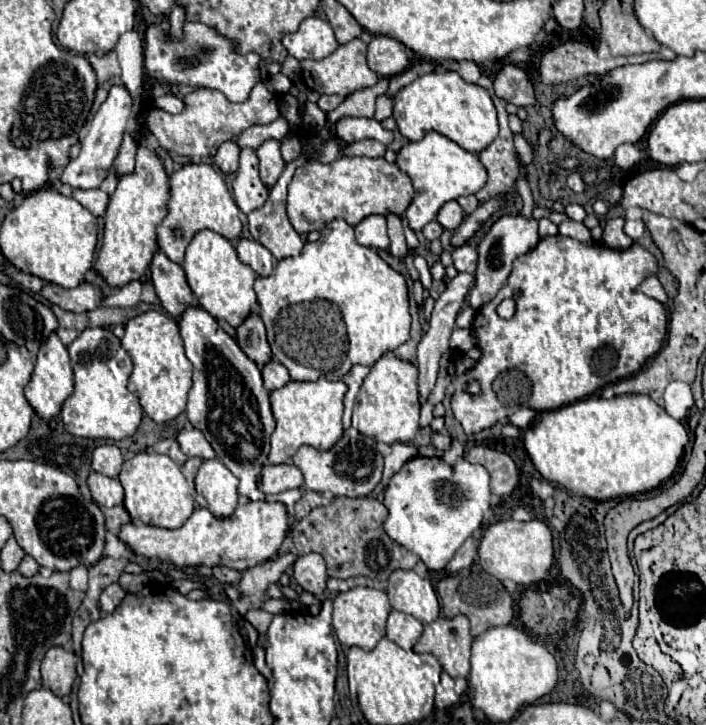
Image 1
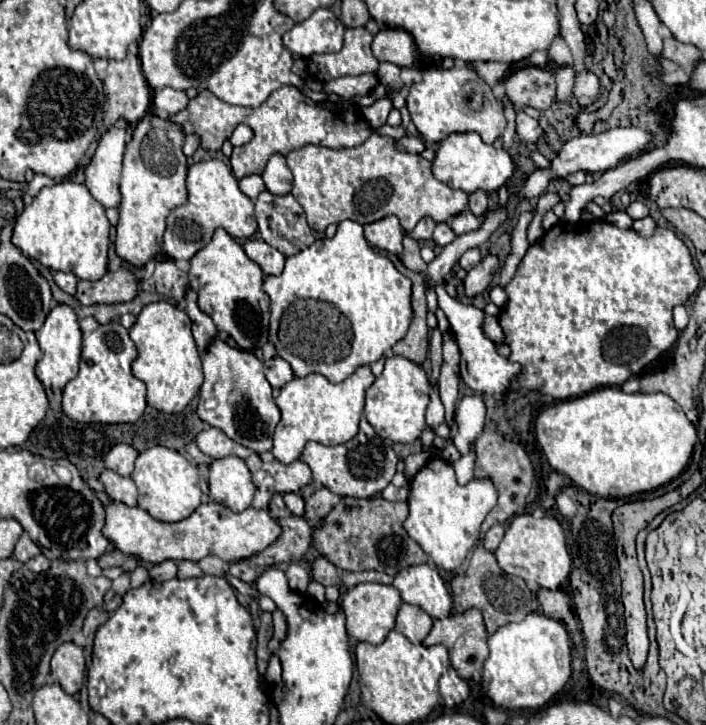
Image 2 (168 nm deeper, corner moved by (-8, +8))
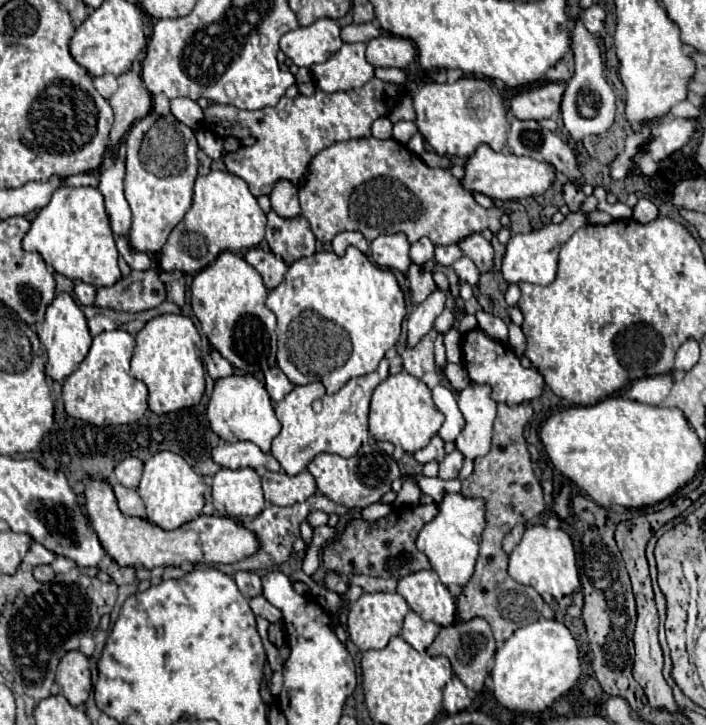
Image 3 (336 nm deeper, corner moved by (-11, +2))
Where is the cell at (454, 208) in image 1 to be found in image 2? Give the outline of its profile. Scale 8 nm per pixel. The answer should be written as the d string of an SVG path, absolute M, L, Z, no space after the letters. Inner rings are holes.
M467 210L467 212L463 212L463 214L455 216L455 218L451 218L449 226L453 228L453 232L455 232L457 236L461 236L461 234L467 234L467 232L477 230L477 228L481 226L481 220Z

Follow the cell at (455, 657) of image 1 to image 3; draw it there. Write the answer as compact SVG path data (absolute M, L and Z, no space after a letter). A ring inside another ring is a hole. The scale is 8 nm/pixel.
M472 618L468 622L460 620L460 622L454 622L452 626L440 628L440 634L436 636L436 640L430 644L426 652L430 656L438 656L438 654L448 656L454 674L464 682L464 686L468 690L480 692L484 688L484 680L488 676L488 668L494 658L494 636L484 618Z

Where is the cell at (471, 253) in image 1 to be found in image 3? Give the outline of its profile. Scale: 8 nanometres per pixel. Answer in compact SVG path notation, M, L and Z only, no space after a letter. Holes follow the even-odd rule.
M462 256L460 260L456 260L456 262L452 264L452 268L456 270L456 274L458 274L460 282L468 282L472 288L474 288L474 286L478 286L480 270L478 270L478 266L476 266L468 256Z

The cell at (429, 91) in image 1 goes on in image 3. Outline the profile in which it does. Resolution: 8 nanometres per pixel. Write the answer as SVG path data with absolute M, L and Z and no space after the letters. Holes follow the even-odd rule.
M460 78L454 84L424 84L414 98L414 110L418 114L416 126L424 140L440 156L468 158L478 144L488 144L494 152L500 152L506 144L508 120L502 96L492 82L478 78Z

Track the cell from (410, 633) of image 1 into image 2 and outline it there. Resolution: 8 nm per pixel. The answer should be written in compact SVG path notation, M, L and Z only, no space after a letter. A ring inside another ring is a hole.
M403 604L397 614L395 630L401 632L403 636L407 636L413 644L421 644L423 638L431 630L431 616L427 612L423 612L419 606Z

